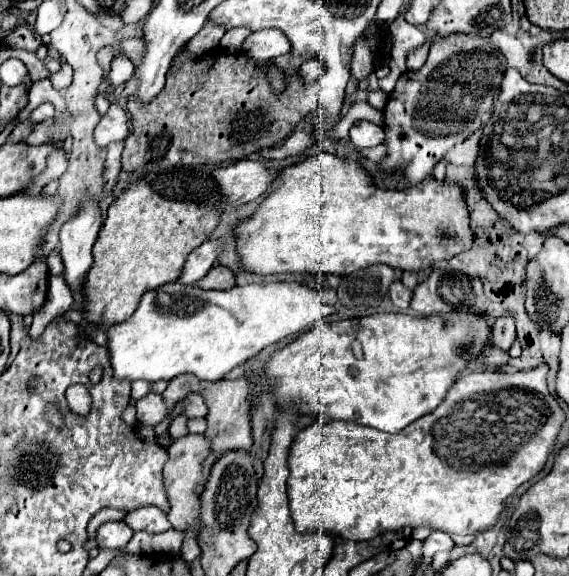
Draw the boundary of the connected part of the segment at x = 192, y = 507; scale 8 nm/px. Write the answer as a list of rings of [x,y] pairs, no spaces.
[[[189,434],[185,438],[179,438],[179,440],[173,440],[173,444],[169,446],[169,460],[165,462],[163,466],[163,486],[165,486],[165,492],[167,492],[167,498],[169,498],[169,504],[171,504],[171,510],[167,514],[169,522],[173,524],[175,530],[181,530],[185,532],[185,528],[195,528],[197,532],[199,530],[199,508],[201,508],[201,500],[197,496],[197,484],[201,482],[201,470],[203,470],[203,460],[211,454],[209,450],[209,440],[203,436],[203,434]]]

